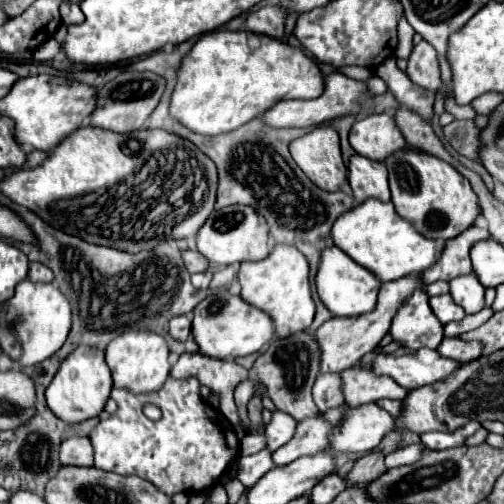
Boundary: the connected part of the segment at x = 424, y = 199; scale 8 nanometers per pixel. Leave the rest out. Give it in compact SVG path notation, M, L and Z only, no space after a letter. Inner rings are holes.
M404 149L398 151L394 155L390 155L386 159L386 167L390 173L390 191L392 191L392 203L394 209L398 211L400 217L408 219L416 231L420 231L420 235L424 235L426 239L452 239L456 235L460 235L464 229L468 229L474 219L480 215L480 207L478 207L478 197L472 191L468 179L464 179L452 165L448 165L442 159L434 159L434 155L422 155L422 151L414 151L414 149Z

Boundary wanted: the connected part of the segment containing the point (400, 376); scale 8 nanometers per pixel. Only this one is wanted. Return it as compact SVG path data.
M400 347L394 353L378 353L372 361L372 371L376 375L388 375L404 389L416 389L422 385L432 385L440 379L446 379L452 371L456 371L456 361L438 355L434 349L418 349L408 351Z

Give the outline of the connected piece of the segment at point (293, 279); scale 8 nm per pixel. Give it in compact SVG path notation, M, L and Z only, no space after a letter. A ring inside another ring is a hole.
M276 245L266 259L244 261L238 273L238 281L242 285L242 299L272 317L276 337L290 337L310 327L316 307L310 293L308 261L304 259L304 255L300 255L300 251L296 251L296 247Z

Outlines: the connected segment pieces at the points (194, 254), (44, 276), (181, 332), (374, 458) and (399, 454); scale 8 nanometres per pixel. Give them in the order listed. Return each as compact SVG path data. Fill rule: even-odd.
M182 251L182 259L184 259L186 269L190 273L198 273L198 271L208 271L210 269L210 261L198 251Z
M30 263L30 273L28 273L28 279L30 281L40 281L40 283L50 283L52 279L54 279L54 275L52 275L52 271L46 267L46 265L42 265L42 263Z
M180 315L180 317L176 317L176 319L170 321L168 333L170 333L172 339L176 339L176 341L186 341L188 335L190 335L190 327L192 327L190 323L192 323L192 321L190 321L188 315Z
M372 451L372 453L368 453L368 455L364 455L356 461L356 465L352 467L352 471L348 475L348 483L366 485L366 483L374 481L376 477L380 477L384 471L386 471L384 453L382 451Z
M410 445L404 449L394 451L392 455L386 455L386 467L400 467L400 465L410 465L414 461L418 461L422 455L422 447L420 445Z

